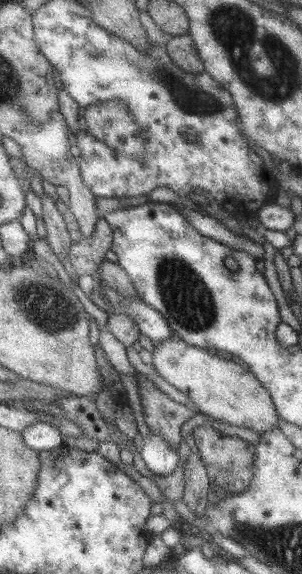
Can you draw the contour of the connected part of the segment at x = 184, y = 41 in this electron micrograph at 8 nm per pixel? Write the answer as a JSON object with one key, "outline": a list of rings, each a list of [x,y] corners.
{"outline":[[[188,33],[179,36],[170,36],[167,39],[166,49],[171,60],[185,72],[197,74],[205,71],[203,61],[199,58],[197,49]]]}

